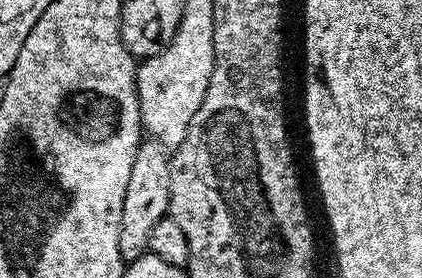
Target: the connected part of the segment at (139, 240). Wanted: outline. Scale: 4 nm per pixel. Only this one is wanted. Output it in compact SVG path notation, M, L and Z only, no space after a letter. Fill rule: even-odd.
M144 139L133 158L133 170L129 173L129 186L125 186L125 202L121 206L121 226L117 230L117 246L124 262L148 255L149 234L153 226L168 215L170 169L171 156L167 147L158 140Z

